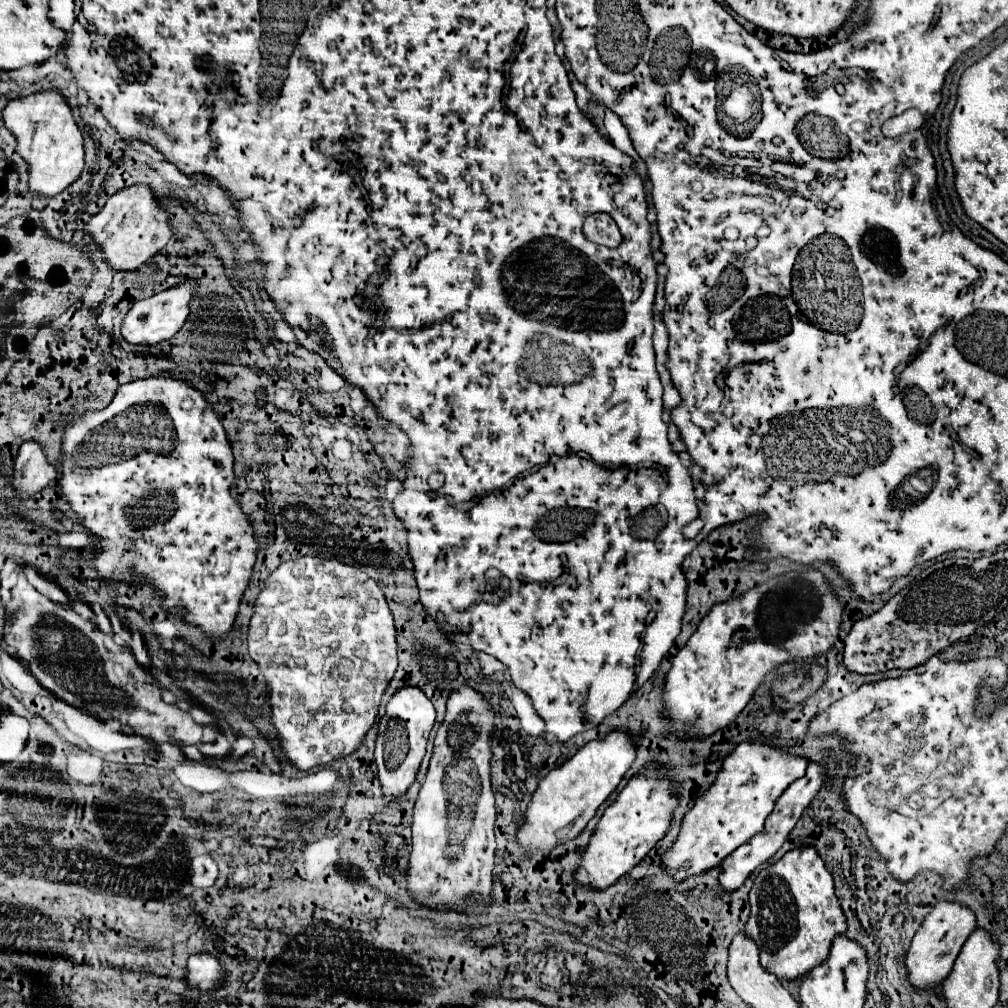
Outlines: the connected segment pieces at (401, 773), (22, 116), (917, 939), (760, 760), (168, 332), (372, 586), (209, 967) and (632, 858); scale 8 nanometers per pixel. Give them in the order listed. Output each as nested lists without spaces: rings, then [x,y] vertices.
[[[404,686],[388,702],[386,716],[380,720],[380,726],[378,726],[378,740],[376,740],[376,752],[374,752],[376,766],[378,766],[378,780],[384,796],[402,798],[406,790],[412,786],[412,782],[416,780],[420,762],[426,754],[426,742],[434,726],[434,720],[436,720],[434,706],[426,698],[426,694],[418,688]]]
[[[58,90],[10,100],[2,112],[4,126],[16,138],[16,154],[28,164],[28,190],[36,196],[52,198],[74,184],[84,168],[82,132],[72,118],[70,106]]]
[[[954,902],[936,904],[934,910],[926,916],[920,930],[916,932],[906,956],[910,984],[916,990],[932,990],[942,986],[942,982],[948,978],[948,972],[952,972],[954,968],[954,960],[958,958],[964,942],[974,932],[974,928],[976,928],[976,916],[966,906]]]
[[[762,740],[740,744],[724,760],[716,782],[696,800],[694,808],[684,814],[678,838],[662,854],[660,866],[674,878],[674,882],[684,882],[690,876],[720,866],[728,854],[764,828],[764,820],[772,812],[780,794],[794,780],[804,776],[806,766],[808,762],[804,758],[790,756],[788,752],[768,746]]]
[[[186,282],[182,286],[164,290],[160,294],[154,294],[150,298],[138,300],[132,304],[132,308],[128,310],[128,314],[124,316],[122,322],[122,336],[126,342],[130,344],[144,344],[144,346],[154,346],[158,342],[170,340],[186,322],[188,318],[188,302],[192,298],[192,284]]]
[[[302,556],[296,560],[288,560],[282,562],[264,582],[264,588],[260,592],[260,596],[254,602],[254,614],[250,618],[250,626],[248,626],[248,652],[252,656],[252,660],[260,666],[260,674],[264,676],[264,682],[268,686],[268,704],[272,708],[272,718],[270,722],[276,728],[276,738],[280,742],[282,752],[286,754],[286,760],[298,768],[298,770],[308,770],[308,768],[318,768],[318,766],[326,766],[332,760],[340,760],[350,756],[352,752],[358,750],[358,746],[362,744],[364,736],[368,734],[368,730],[372,728],[374,720],[378,718],[378,708],[380,708],[380,700],[390,684],[390,680],[394,678],[394,672],[398,668],[398,656],[396,656],[396,630],[394,630],[394,622],[392,622],[392,614],[390,608],[386,604],[386,598],[382,594],[382,590],[378,588],[378,584],[364,574],[362,570],[342,564],[338,560],[324,560],[324,558],[312,558],[312,556]]]
[[[194,954],[190,956],[190,972],[188,972],[188,986],[198,990],[216,990],[222,982],[224,970],[218,958],[210,954]]]
[[[650,764],[648,770],[628,780],[620,796],[604,810],[596,830],[582,852],[582,862],[574,870],[574,880],[590,890],[604,890],[628,874],[644,856],[656,846],[656,842],[668,832],[672,824],[672,812],[678,806],[676,796],[668,792],[668,778],[660,776],[660,770]]]

